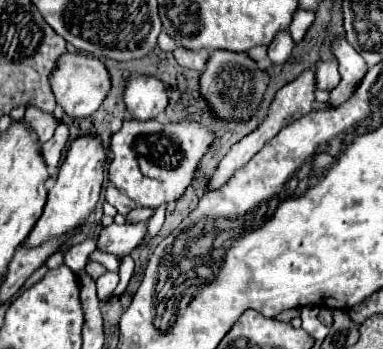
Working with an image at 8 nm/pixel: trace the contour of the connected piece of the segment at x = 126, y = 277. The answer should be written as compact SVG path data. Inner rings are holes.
M123 256L123 258L121 258L121 268L119 268L119 278L121 278L121 280L119 280L119 286L115 288L115 296L125 292L131 276L133 276L133 258L131 258L131 256Z

